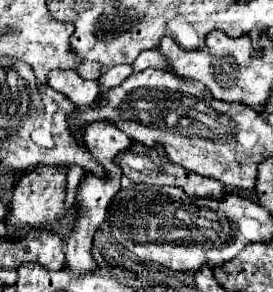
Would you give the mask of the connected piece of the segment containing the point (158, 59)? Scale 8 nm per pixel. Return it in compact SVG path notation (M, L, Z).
M150 50L150 52L142 52L138 56L138 60L132 64L134 72L138 70L146 70L146 68L160 68L160 70L170 70L164 56L158 50Z

